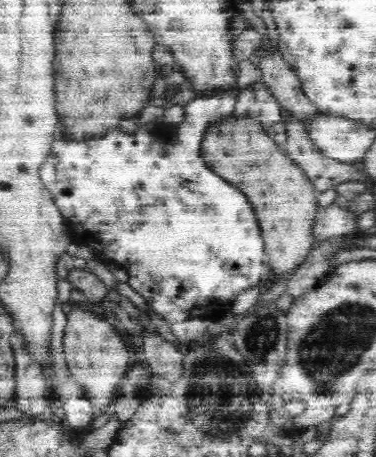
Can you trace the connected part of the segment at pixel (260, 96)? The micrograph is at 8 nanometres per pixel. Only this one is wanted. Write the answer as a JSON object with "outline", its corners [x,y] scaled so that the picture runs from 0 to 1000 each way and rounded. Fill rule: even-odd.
{"outline":[[[694,177],[628,206],[617,256],[636,265],[657,260],[707,287],[750,258],[747,241],[747,230]]]}

